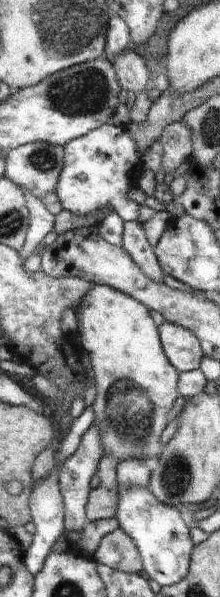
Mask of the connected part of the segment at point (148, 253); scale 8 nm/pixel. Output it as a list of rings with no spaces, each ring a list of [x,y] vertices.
[[[138,221],[125,222],[122,248],[133,258],[136,264],[141,266],[146,277],[152,278],[157,284],[163,284],[164,270],[161,269],[156,253],[145,236],[142,224]]]

